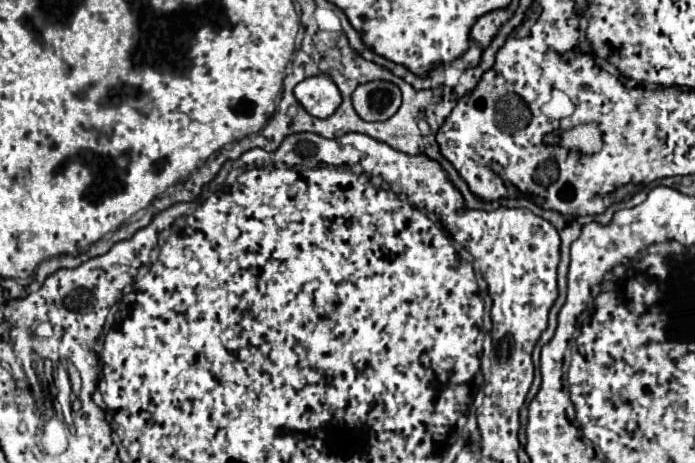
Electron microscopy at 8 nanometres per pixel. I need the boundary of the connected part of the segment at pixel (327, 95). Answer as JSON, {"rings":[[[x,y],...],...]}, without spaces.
{"rings":[[[312,76],[302,80],[294,88],[294,96],[302,104],[302,108],[316,118],[332,116],[342,102],[340,92],[330,76]]]}

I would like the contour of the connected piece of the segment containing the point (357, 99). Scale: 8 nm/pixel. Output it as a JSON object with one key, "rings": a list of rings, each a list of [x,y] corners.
{"rings":[[[368,82],[354,90],[352,106],[366,122],[384,122],[400,108],[400,90],[390,82]]]}

